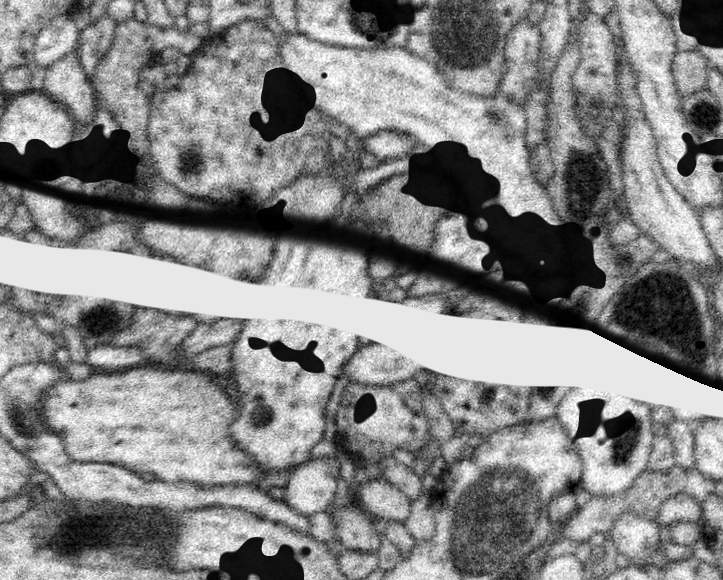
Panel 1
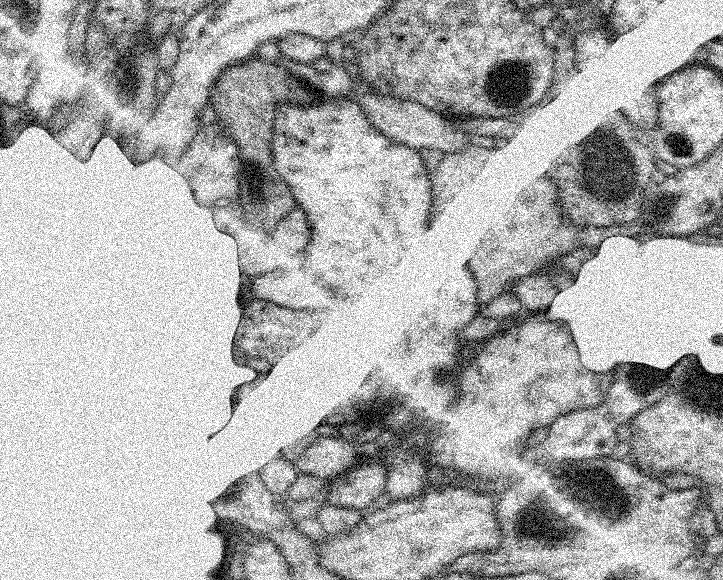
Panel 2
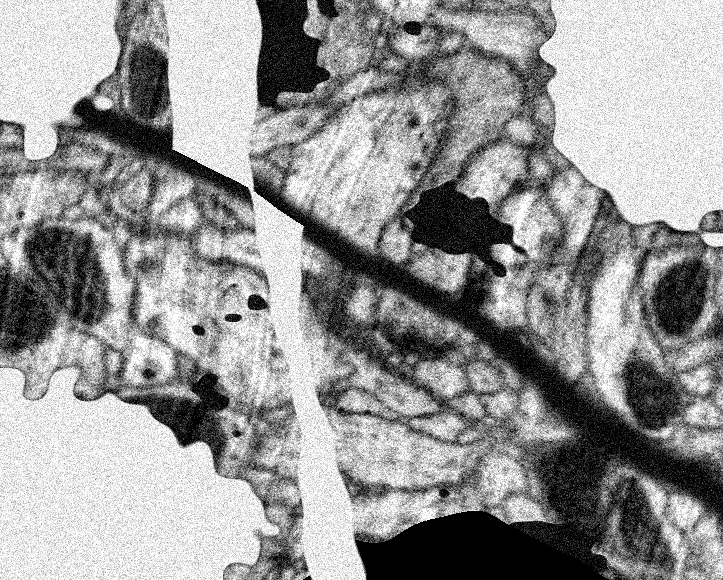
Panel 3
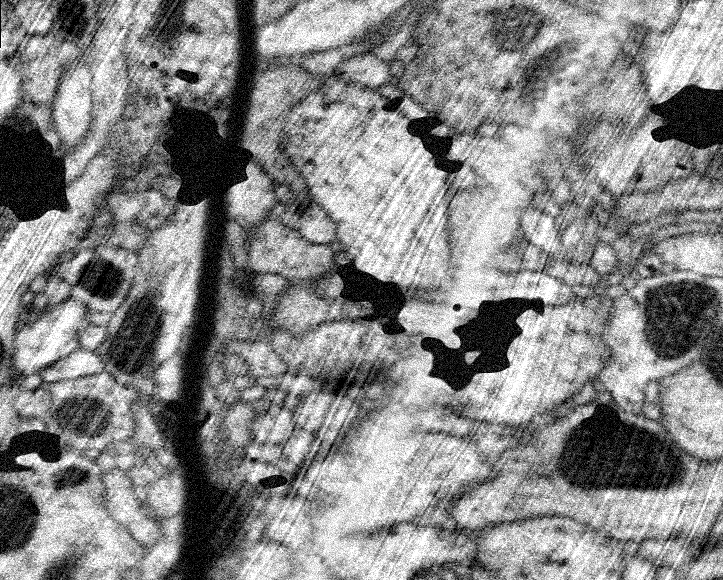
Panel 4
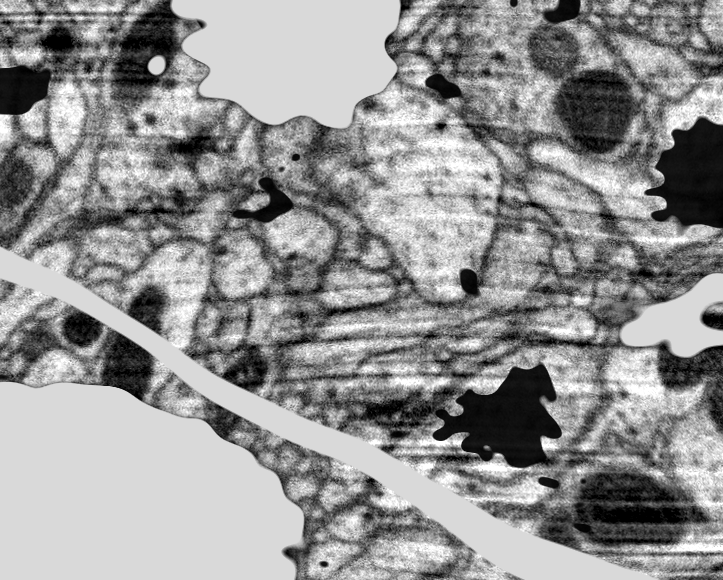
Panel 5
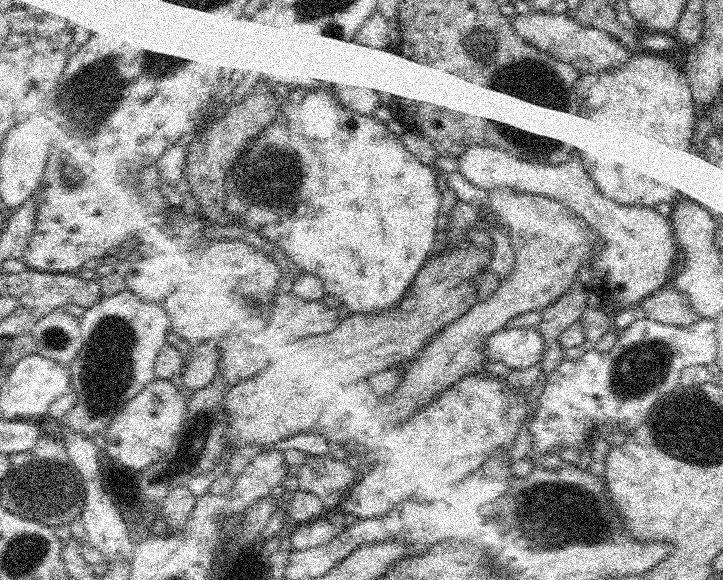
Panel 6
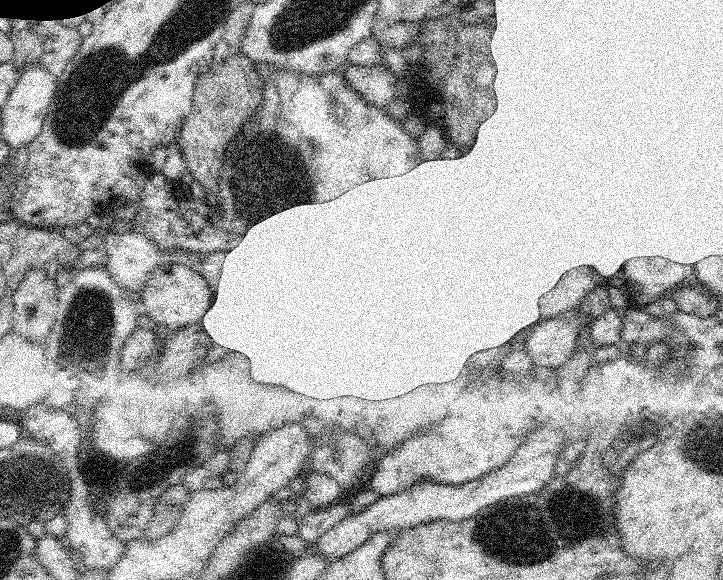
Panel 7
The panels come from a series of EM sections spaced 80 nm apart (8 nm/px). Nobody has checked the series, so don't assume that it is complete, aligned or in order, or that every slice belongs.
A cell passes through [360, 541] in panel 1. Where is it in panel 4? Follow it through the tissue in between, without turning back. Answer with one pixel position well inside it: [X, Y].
[532, 354]

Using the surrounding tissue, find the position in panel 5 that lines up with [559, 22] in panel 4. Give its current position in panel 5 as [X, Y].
[591, 52]

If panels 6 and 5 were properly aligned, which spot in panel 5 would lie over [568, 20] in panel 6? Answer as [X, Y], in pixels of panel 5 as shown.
[644, 35]

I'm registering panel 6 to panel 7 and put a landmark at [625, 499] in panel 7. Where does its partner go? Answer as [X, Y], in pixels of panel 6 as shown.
[610, 496]

